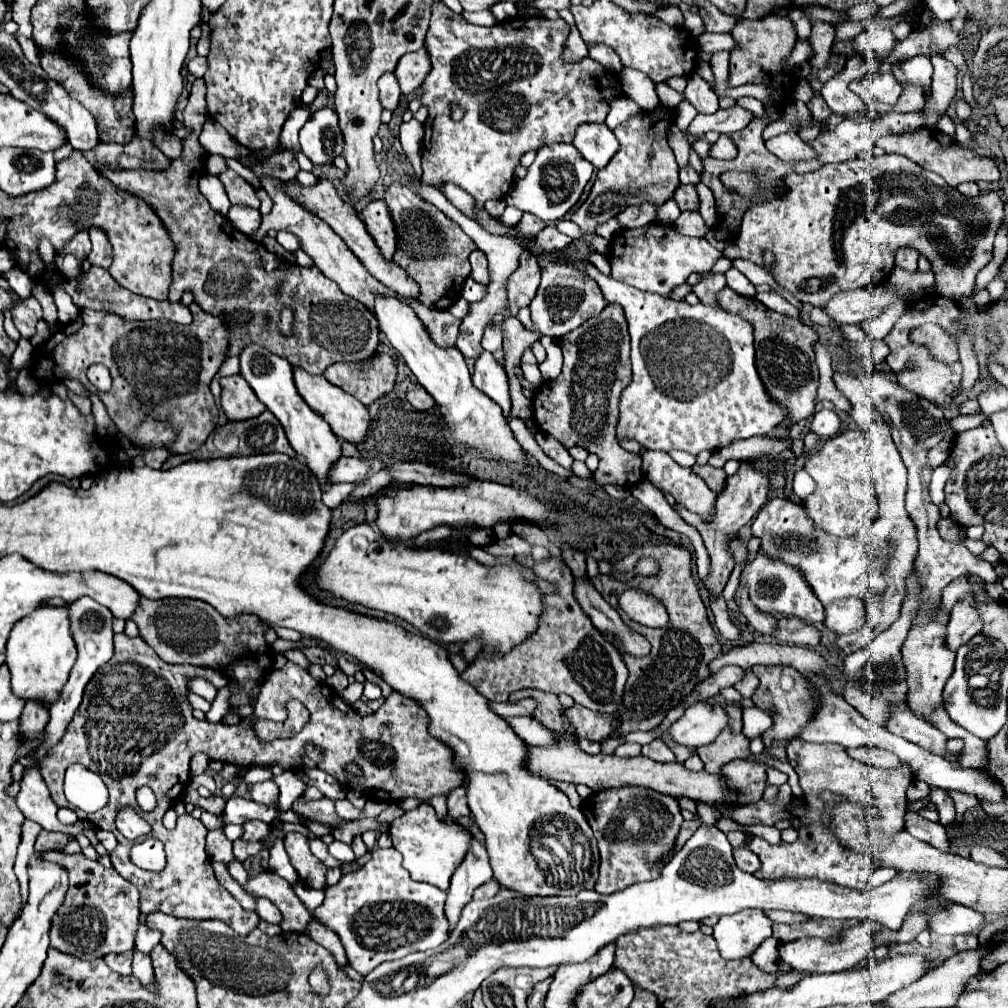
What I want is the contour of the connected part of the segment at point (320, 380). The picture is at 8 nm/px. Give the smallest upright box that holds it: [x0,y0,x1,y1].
[294,368,370,444]

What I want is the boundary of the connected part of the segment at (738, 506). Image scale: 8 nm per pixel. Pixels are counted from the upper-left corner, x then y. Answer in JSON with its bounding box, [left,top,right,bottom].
[678,462,768,594]

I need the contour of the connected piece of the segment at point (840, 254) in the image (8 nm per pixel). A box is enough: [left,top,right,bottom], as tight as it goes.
[720,154,1004,308]

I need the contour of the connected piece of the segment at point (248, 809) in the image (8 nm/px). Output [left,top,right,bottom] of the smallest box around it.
[222,796,276,824]

